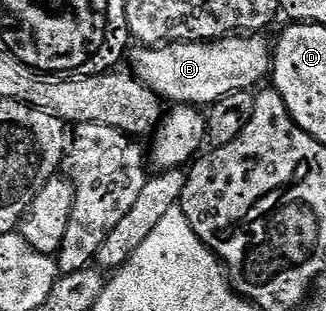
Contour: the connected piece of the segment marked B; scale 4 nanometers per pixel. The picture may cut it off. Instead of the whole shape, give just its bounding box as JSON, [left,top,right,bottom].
[130,35,274,107]

